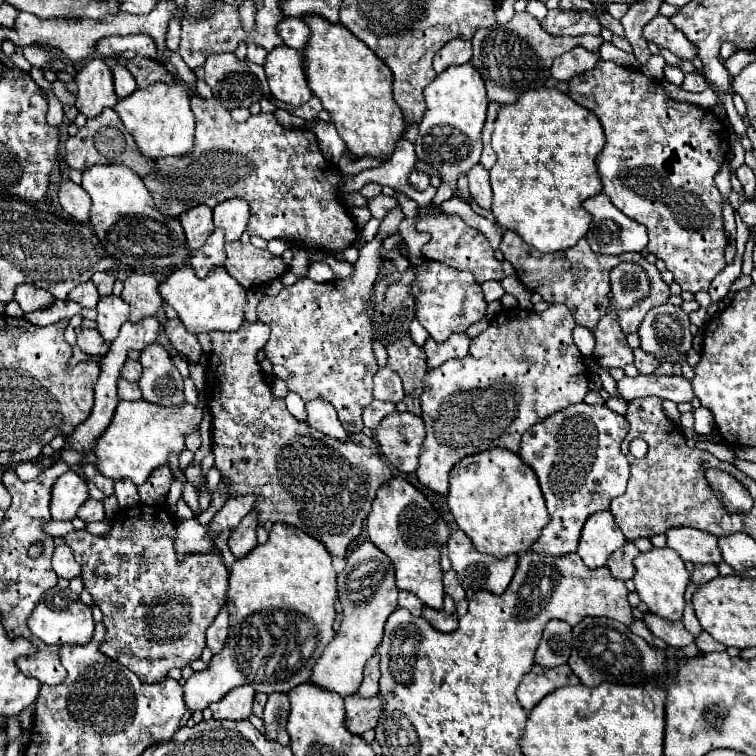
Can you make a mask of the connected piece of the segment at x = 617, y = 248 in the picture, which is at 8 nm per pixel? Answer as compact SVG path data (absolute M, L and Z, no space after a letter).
M604 193L586 199L582 207L592 215L586 239L594 253L642 253L648 243L644 225L626 217L620 209L610 203Z

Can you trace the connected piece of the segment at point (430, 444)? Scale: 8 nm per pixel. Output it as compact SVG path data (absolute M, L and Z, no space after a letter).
M550 305L544 313L520 307L504 309L496 315L486 331L472 339L470 351L464 359L450 359L424 375L424 393L420 403L426 439L422 443L420 465L416 469L416 477L424 487L436 493L448 493L448 473L462 457L494 447L518 453L520 437L530 427L572 403L584 401L590 379L580 377L586 371L586 365L572 339L574 327L574 317L566 305Z

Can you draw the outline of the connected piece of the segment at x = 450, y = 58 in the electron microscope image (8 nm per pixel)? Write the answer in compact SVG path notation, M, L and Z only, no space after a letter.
M464 39L448 41L436 55L434 55L434 71L442 73L448 65L462 65L472 57L472 43Z

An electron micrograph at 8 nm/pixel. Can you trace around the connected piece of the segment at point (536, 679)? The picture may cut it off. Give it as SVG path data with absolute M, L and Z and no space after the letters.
M534 665L532 671L528 675L522 677L518 689L516 689L516 697L520 701L520 705L526 711L532 711L532 707L546 697L548 693L556 691L558 687L566 687L572 683L572 669L568 665L558 665L552 669Z

